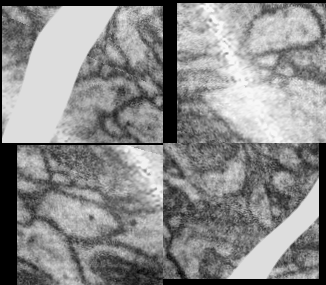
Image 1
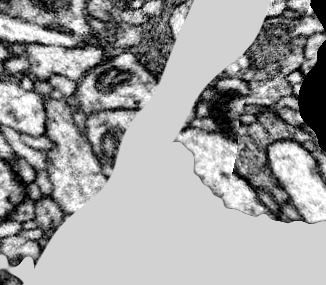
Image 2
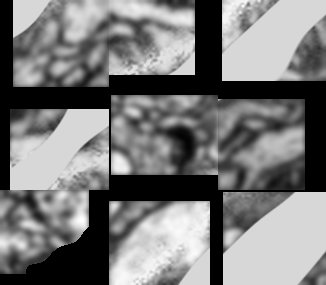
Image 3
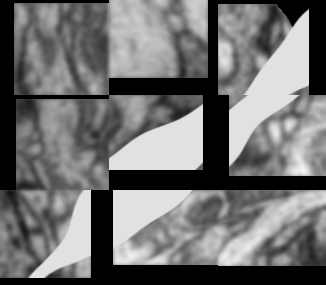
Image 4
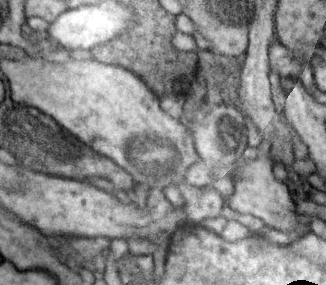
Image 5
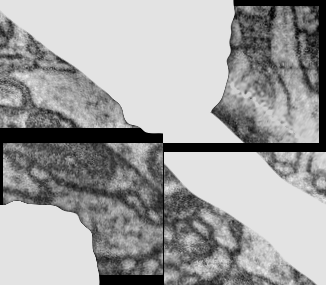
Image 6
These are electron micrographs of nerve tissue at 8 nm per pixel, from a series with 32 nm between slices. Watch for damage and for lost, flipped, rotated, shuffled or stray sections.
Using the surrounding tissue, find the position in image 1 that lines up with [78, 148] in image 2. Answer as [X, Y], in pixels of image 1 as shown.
[84, 91]

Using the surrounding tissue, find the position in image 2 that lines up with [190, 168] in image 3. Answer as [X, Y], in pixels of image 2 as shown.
[209, 129]

